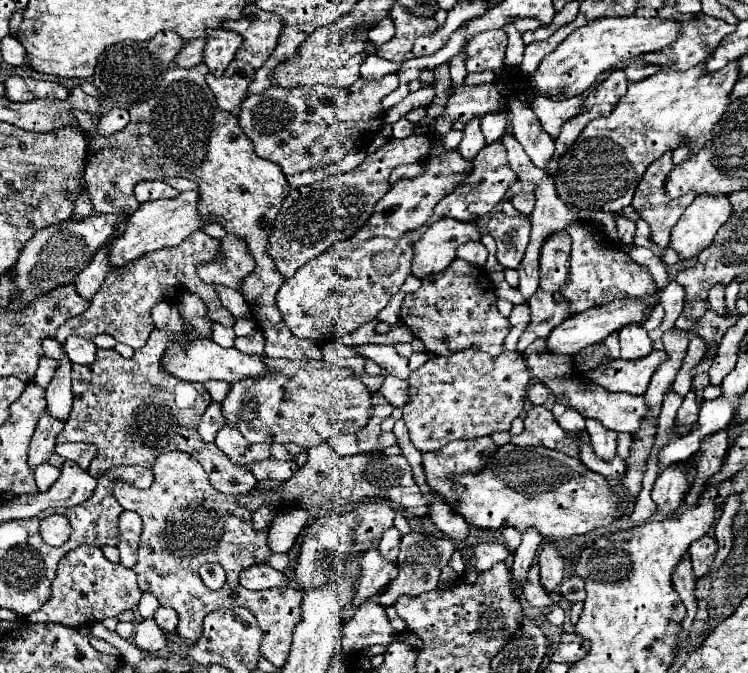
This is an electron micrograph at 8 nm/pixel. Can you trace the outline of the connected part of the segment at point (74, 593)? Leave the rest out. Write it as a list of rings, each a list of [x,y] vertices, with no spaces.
[[[79,546],[59,562],[57,576],[51,584],[51,598],[45,602],[45,608],[31,612],[27,620],[55,622],[71,628],[91,626],[125,610],[133,610],[139,604],[139,598],[141,590],[137,586],[137,574],[131,568],[109,562],[97,546]]]

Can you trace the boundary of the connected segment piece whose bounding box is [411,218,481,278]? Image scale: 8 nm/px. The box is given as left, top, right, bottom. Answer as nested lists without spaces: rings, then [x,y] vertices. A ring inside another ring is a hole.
[[[441,218],[433,222],[415,242],[415,256],[411,266],[413,274],[417,278],[425,278],[433,272],[441,272],[455,260],[457,246],[479,238],[481,230],[477,224],[463,224],[453,218]]]

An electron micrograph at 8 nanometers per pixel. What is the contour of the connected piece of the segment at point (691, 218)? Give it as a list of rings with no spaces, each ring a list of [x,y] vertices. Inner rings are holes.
[[[697,196],[693,204],[683,212],[679,222],[671,230],[671,248],[683,258],[693,258],[697,256],[703,248],[707,248],[713,242],[715,232],[727,222],[731,216],[731,206],[729,206],[729,196]]]

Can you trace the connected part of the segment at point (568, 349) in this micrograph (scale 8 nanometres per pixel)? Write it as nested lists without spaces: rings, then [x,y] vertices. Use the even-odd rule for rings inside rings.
[[[643,298],[613,300],[609,304],[585,310],[585,312],[581,312],[577,316],[569,316],[567,320],[563,320],[545,338],[545,348],[549,348],[549,352],[555,352],[555,354],[569,354],[569,356],[573,356],[579,350],[585,350],[587,346],[599,344],[613,330],[619,330],[619,328],[623,328],[627,324],[641,324],[641,322],[645,322],[645,318],[647,318],[649,312],[651,312],[651,306],[647,306],[647,302]]]

